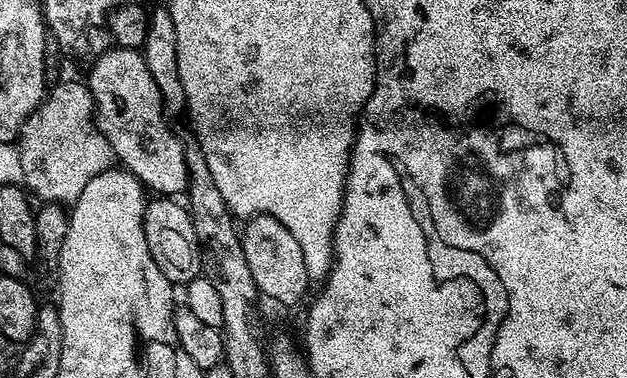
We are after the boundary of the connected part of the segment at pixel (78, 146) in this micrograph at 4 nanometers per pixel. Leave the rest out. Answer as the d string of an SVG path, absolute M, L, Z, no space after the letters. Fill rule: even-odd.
M64 79L49 88L37 111L24 122L16 146L19 149L23 184L44 203L75 203L87 182L111 170L116 161L113 147L97 127L92 94L81 80Z

